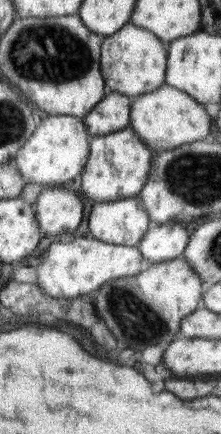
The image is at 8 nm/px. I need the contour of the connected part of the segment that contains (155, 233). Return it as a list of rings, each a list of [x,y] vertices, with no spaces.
[[[168,222],[150,226],[145,236],[138,243],[141,255],[147,264],[173,260],[185,252],[190,235],[184,223]]]

